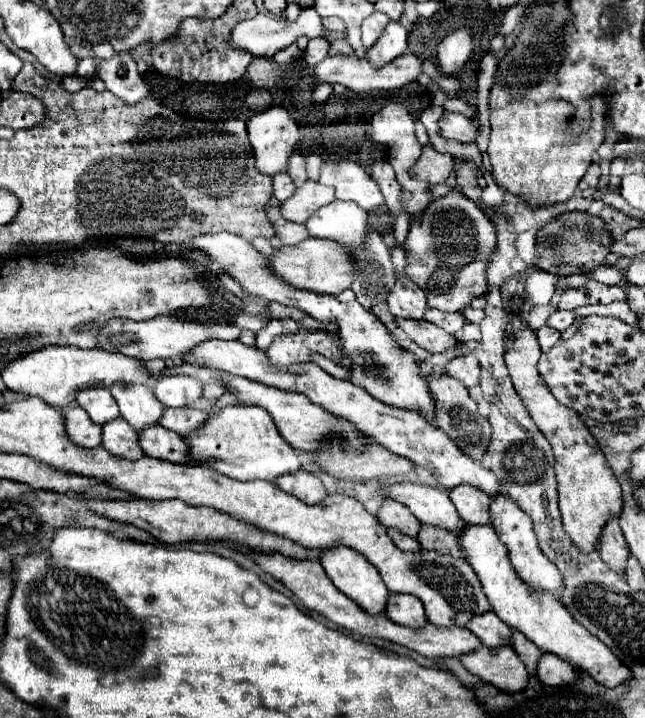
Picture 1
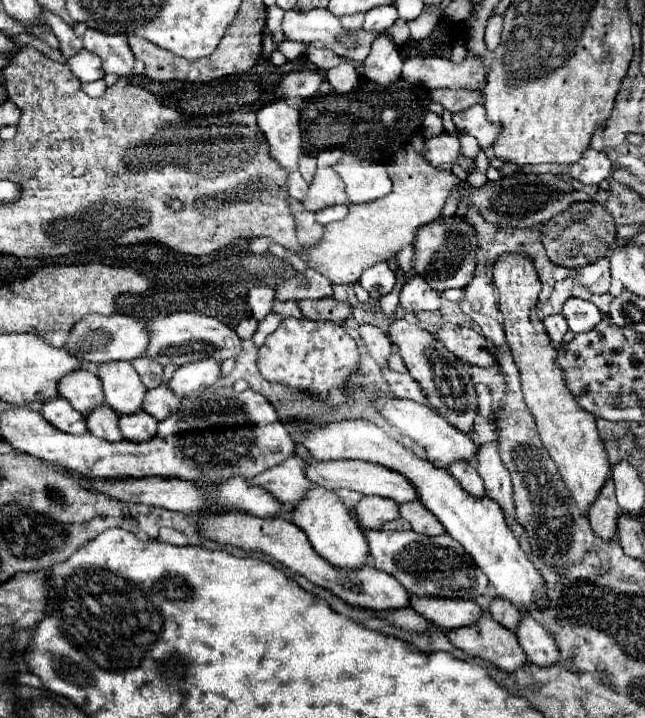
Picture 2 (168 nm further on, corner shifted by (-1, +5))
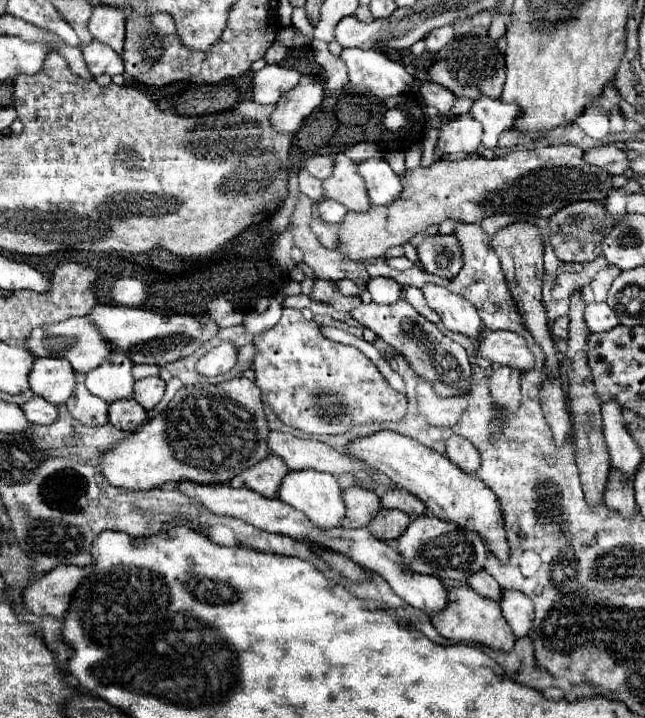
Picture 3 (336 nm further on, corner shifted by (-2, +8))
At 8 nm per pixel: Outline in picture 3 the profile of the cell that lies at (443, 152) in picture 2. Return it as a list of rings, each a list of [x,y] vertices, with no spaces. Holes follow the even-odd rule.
[[[458,115],[452,117],[448,123],[440,127],[438,133],[438,153],[474,153],[480,145],[480,135],[482,127],[480,123],[470,115]]]

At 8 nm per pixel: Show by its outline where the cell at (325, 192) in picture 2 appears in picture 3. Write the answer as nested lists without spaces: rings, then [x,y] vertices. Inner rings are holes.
[[[344,153],[336,155],[334,175],[324,181],[326,199],[342,203],[350,211],[368,211],[370,201],[366,193],[366,183],[358,175],[358,165]]]

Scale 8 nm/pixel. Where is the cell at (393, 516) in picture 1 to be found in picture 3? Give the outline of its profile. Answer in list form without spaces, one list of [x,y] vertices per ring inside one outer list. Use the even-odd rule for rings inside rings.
[[[348,487],[342,489],[342,501],[346,505],[346,515],[342,519],[342,527],[360,529],[366,527],[368,521],[374,517],[374,511],[378,511],[378,495],[370,489],[362,487]]]

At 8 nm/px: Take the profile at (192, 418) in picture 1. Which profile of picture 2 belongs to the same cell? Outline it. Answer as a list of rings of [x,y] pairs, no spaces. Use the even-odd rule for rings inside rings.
[[[165,384],[149,390],[149,394],[145,396],[145,412],[151,414],[155,420],[169,418],[171,414],[177,412],[179,404],[181,404],[181,400],[177,396],[173,396],[173,392]]]

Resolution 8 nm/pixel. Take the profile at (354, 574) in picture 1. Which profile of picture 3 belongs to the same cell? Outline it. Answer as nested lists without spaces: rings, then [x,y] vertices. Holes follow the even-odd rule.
[[[288,471],[286,477],[282,479],[278,487],[278,499],[288,503],[290,507],[302,511],[310,521],[314,521],[320,529],[330,529],[330,527],[342,527],[342,517],[344,517],[344,503],[342,503],[342,493],[340,485],[334,475],[326,475],[320,471]]]

